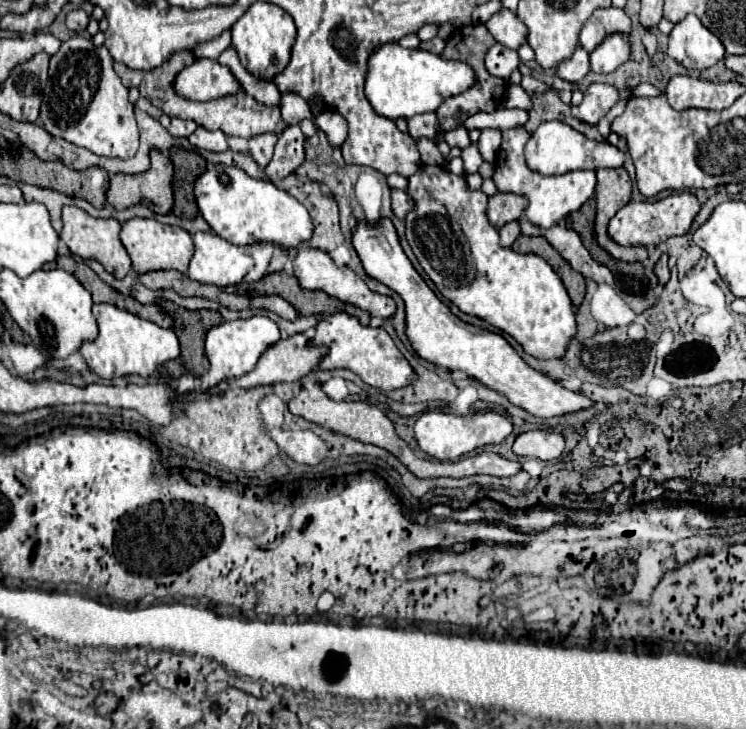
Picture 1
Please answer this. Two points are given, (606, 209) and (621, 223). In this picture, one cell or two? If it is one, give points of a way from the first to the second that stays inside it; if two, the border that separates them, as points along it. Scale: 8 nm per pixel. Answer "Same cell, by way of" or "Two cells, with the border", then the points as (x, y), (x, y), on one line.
Two cells, with the border (631, 200), (622, 209), (619, 209), (609, 221), (608, 234), (620, 246), (647, 246), (650, 249)

